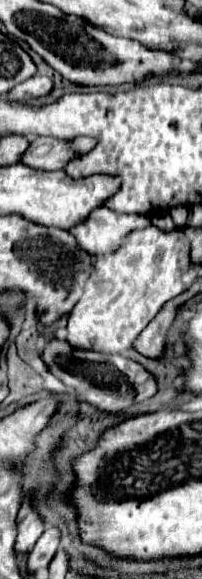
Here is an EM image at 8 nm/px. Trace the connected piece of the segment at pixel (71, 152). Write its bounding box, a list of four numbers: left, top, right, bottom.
[22,137,96,171]

